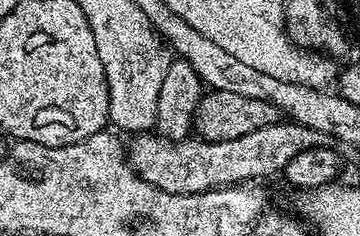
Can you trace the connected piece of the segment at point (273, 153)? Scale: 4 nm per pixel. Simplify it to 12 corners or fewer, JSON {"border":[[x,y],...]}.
{"border":[[291,120],[238,140],[137,133],[132,171],[163,194],[279,175],[329,145]]}

